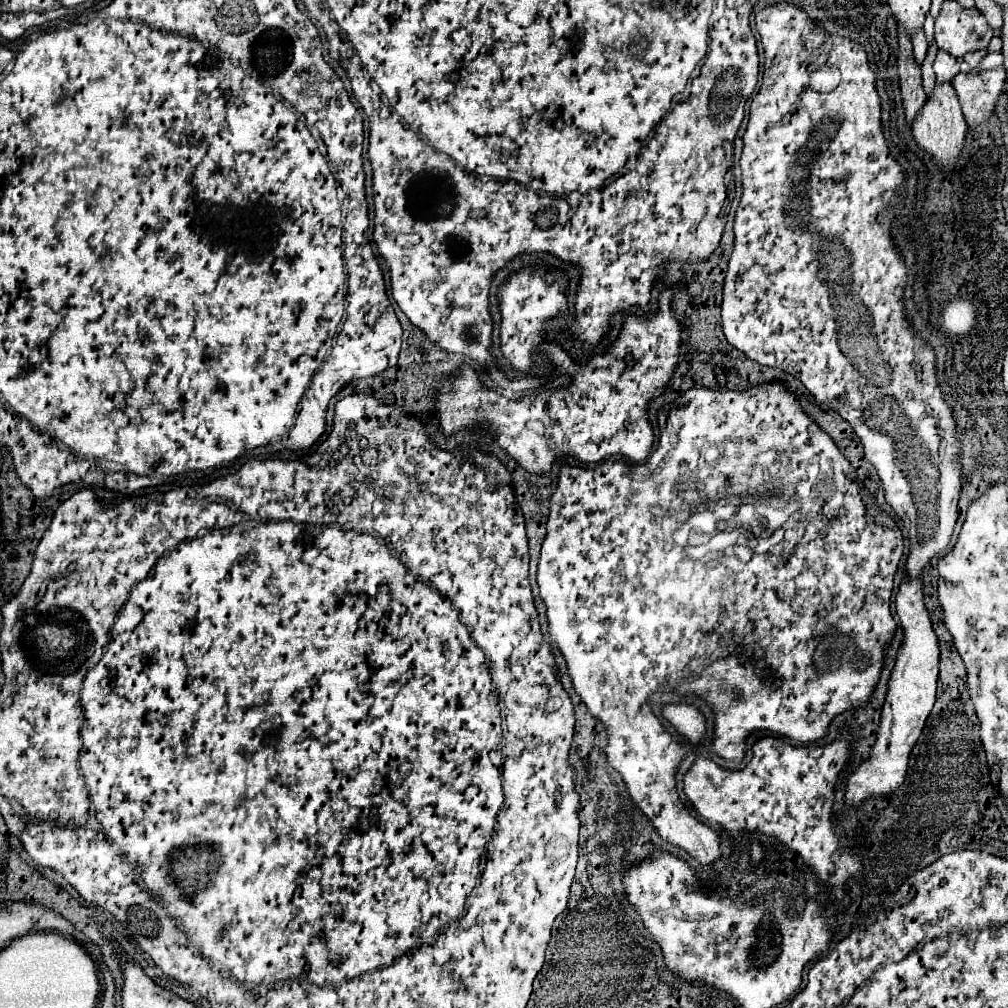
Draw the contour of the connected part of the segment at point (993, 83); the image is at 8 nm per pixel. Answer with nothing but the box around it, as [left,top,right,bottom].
[951,69,1005,129]

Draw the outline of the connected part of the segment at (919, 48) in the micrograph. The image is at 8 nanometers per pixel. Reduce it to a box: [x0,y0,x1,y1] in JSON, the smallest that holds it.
[913,31,929,69]

